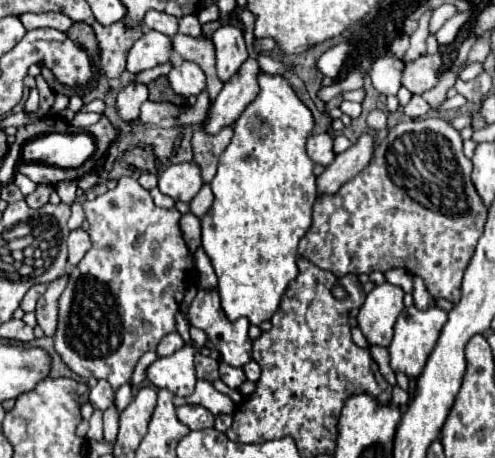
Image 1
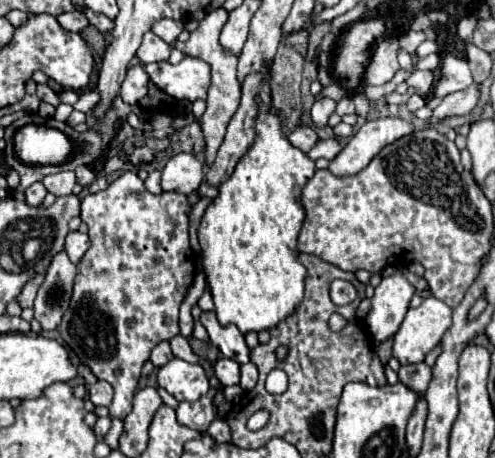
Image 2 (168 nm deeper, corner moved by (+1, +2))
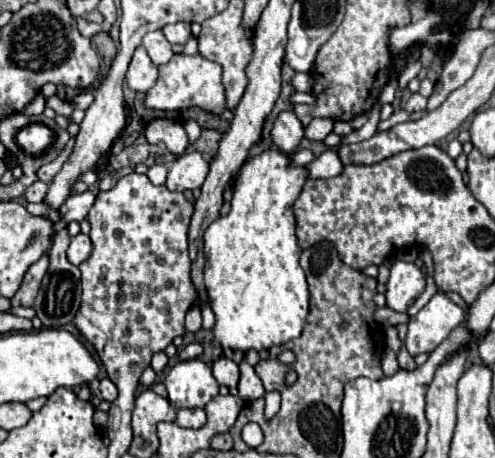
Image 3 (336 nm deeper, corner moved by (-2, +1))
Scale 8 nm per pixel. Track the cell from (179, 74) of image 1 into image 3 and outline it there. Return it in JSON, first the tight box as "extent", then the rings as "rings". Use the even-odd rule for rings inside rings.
{"extent":[146,55,224,115],"rings":[[[174,55],[168,63],[160,65],[158,71],[156,85],[146,93],[146,107],[164,111],[200,107],[216,115],[224,111],[224,87],[220,83],[222,67],[218,63],[208,61],[202,55]]]}

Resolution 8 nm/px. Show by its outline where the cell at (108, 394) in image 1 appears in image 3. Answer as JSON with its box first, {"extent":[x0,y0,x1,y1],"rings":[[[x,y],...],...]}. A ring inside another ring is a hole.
{"extent":[100,379,118,401],"rings":[[[102,379],[100,381],[100,397],[104,399],[104,401],[114,401],[116,399],[116,395],[118,395],[118,391],[116,391],[116,385],[110,381],[110,379]]]}

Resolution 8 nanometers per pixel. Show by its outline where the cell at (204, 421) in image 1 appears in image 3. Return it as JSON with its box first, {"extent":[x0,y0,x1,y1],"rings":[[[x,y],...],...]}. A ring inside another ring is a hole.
{"extent":[176,409,206,429],"rings":[[[178,409],[176,423],[180,427],[200,429],[200,427],[206,425],[206,411],[204,409]]]}

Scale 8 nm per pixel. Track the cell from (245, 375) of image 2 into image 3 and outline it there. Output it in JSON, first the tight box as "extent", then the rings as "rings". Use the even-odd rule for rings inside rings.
{"extent":[238,359,266,401],"rings":[[[244,359],[240,363],[240,383],[238,383],[238,391],[240,391],[240,397],[244,401],[254,401],[258,397],[262,397],[266,391],[262,387],[262,381],[260,377],[256,375],[254,367]]]}

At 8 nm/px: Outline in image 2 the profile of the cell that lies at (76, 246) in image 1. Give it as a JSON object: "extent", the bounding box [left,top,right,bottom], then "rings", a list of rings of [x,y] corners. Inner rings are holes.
{"extent":[65,232,89,264],"rings":[[[69,232],[67,240],[65,240],[65,252],[69,254],[69,260],[73,264],[77,264],[81,260],[81,256],[87,252],[89,248],[89,238],[87,234],[81,232]]]}

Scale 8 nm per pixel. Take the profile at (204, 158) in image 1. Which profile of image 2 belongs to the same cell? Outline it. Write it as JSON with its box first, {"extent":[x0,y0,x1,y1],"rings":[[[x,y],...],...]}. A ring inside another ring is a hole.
{"extent":[175,8,241,164],"rings":[[[225,8],[213,10],[199,22],[199,28],[189,36],[189,40],[185,44],[183,42],[175,42],[175,48],[179,48],[183,54],[201,58],[201,60],[205,60],[211,66],[213,80],[211,80],[209,96],[207,96],[207,110],[205,110],[203,118],[199,120],[201,126],[203,126],[203,132],[205,132],[205,142],[207,142],[207,146],[205,146],[207,164],[213,164],[217,148],[221,146],[221,140],[225,136],[225,128],[227,128],[229,120],[233,118],[233,114],[235,114],[235,110],[239,106],[239,98],[241,98],[241,82],[237,80],[237,56],[227,52],[219,44],[219,34],[221,34],[221,28],[225,26],[227,18],[229,18],[229,12]]]}

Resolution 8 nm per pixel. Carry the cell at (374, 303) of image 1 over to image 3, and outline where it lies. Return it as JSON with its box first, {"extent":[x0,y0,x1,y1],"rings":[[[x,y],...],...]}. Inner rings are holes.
{"extent":[386,261,426,311],"rings":[[[396,261],[390,267],[390,279],[386,283],[386,305],[394,311],[408,311],[416,297],[426,287],[422,271],[408,261]]]}

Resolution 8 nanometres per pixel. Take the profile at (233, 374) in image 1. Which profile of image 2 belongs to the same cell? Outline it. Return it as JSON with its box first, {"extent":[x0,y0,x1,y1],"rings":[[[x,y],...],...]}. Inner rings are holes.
{"extent":[215,358,239,386],"rings":[[[219,358],[215,364],[215,376],[223,386],[239,384],[239,364],[229,358]]]}

